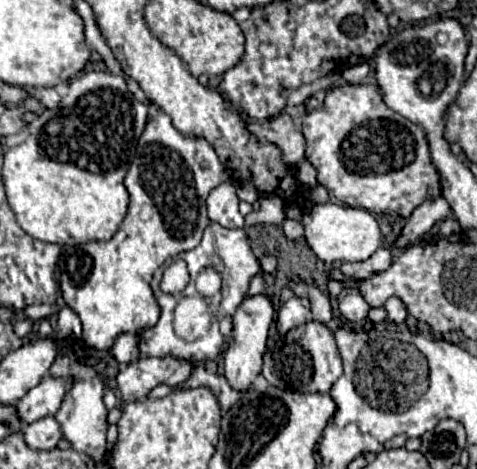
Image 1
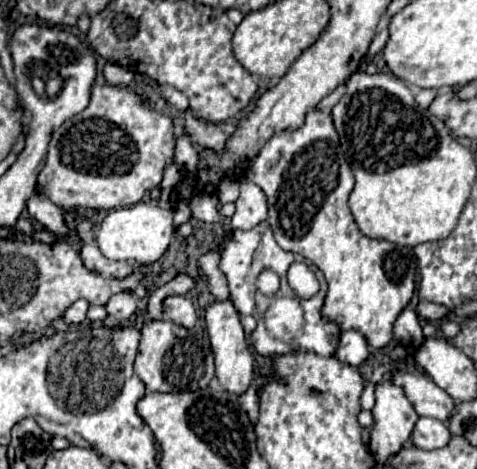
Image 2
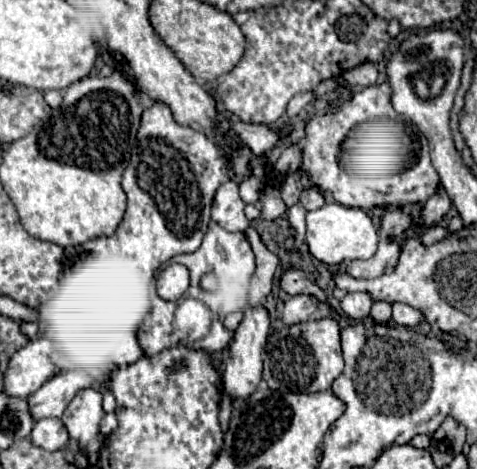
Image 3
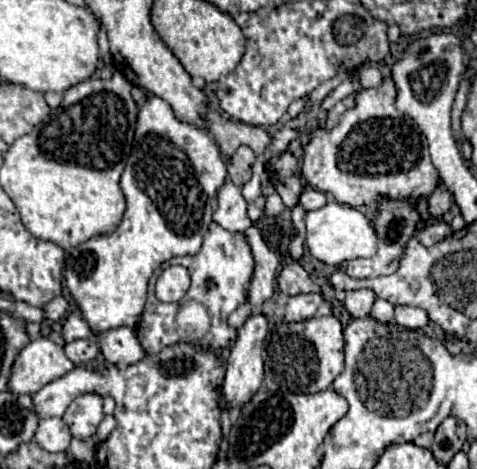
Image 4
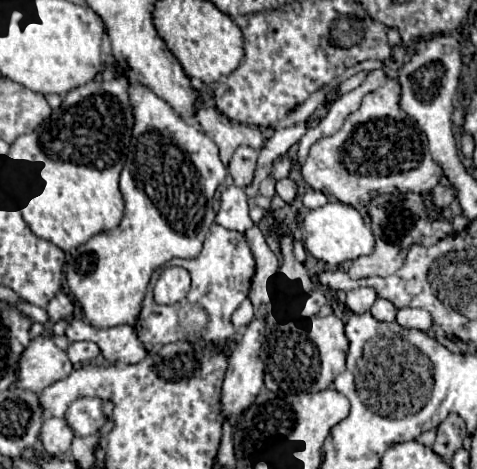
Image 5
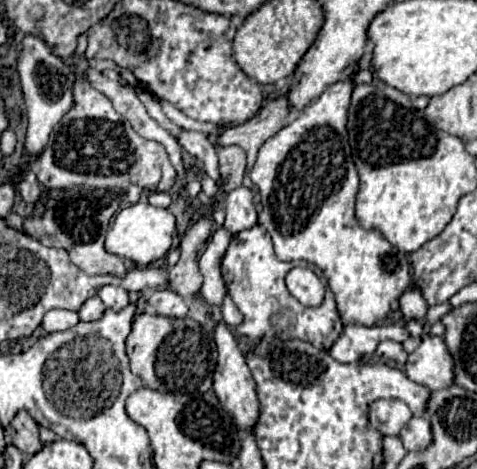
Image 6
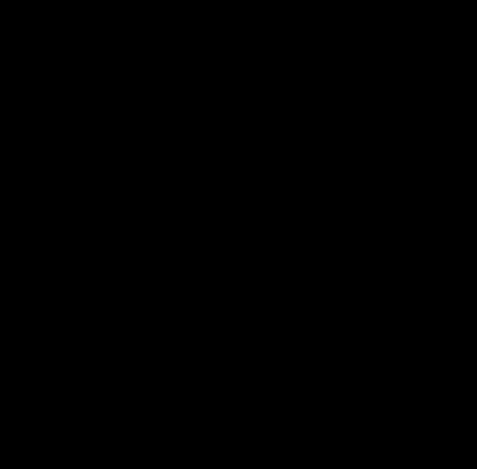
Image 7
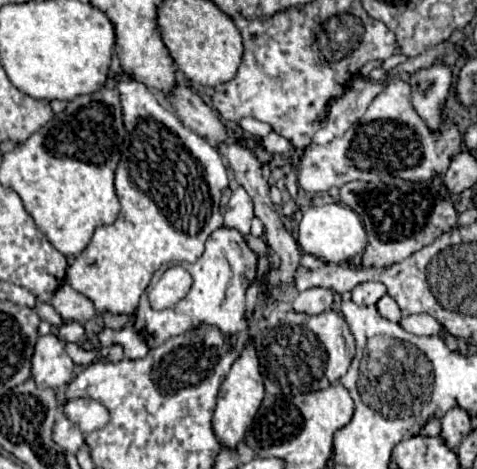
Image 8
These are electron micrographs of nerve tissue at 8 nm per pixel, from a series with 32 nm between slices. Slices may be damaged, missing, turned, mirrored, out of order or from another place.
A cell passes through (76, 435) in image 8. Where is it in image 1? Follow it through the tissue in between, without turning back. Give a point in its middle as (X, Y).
(44, 435)

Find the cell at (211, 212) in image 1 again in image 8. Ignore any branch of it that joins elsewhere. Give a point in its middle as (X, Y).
(240, 214)

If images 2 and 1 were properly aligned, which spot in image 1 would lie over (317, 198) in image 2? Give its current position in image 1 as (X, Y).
(159, 198)

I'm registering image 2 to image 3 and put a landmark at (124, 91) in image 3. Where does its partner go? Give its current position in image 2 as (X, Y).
(352, 91)

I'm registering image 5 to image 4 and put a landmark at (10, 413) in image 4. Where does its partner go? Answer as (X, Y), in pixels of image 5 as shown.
(10, 413)

